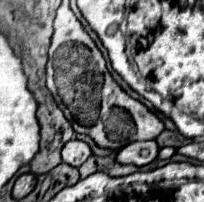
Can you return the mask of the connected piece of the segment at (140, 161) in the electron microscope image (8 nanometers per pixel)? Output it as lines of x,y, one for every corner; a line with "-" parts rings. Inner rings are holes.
143,141
143,143
131,143
123,147
123,151
117,153
119,163
131,163
135,167
145,167
155,161
159,155
159,145
155,141

